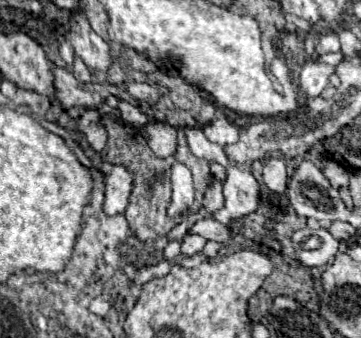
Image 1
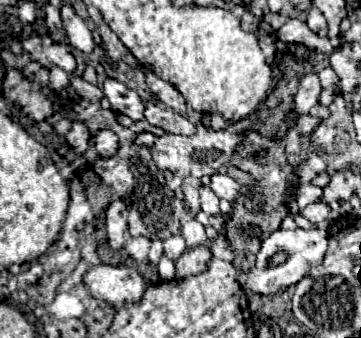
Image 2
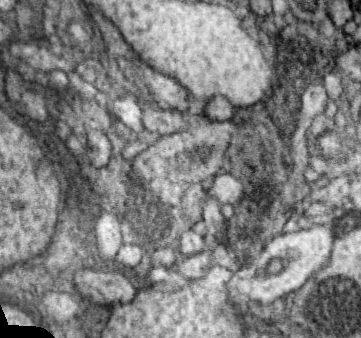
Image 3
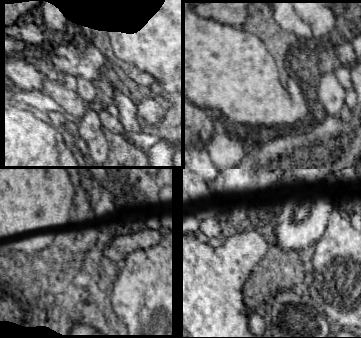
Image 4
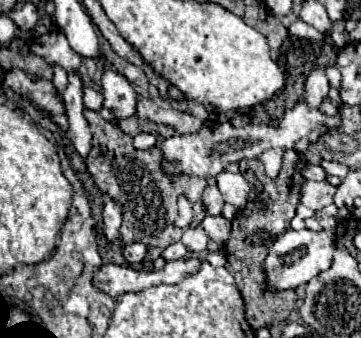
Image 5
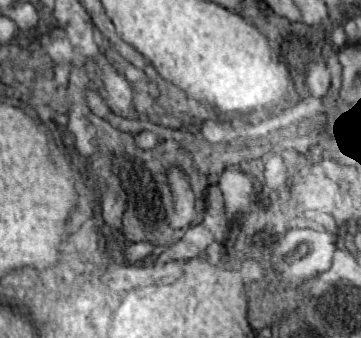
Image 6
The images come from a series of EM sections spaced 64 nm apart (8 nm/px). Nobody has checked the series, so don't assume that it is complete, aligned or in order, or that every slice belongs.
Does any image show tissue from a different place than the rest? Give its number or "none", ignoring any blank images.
none

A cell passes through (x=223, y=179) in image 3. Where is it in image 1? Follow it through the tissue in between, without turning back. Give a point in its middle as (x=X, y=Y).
(x=241, y=191)

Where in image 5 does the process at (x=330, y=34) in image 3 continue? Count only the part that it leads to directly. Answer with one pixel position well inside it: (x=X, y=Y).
(x=313, y=13)

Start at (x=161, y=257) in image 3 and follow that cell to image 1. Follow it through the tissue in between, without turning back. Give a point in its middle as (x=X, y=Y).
(x=191, y=245)

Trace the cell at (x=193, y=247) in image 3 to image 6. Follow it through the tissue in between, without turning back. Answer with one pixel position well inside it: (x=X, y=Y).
(x=198, y=236)

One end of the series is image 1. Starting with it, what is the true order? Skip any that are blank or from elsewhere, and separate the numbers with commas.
1, 4, 6, 5, 2, 3

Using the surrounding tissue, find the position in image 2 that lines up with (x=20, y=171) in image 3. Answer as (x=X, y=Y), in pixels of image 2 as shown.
(x=20, y=173)

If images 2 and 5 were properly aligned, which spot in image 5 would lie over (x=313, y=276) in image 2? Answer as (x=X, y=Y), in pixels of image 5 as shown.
(x=320, y=280)

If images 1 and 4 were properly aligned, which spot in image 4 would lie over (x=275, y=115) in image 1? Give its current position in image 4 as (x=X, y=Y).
(x=292, y=134)

